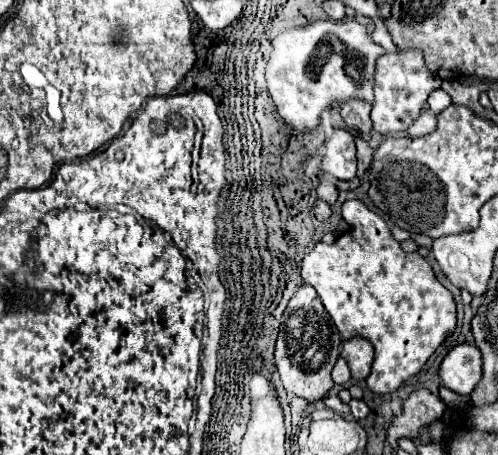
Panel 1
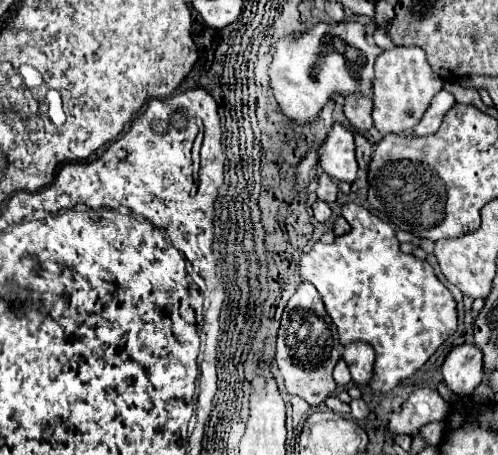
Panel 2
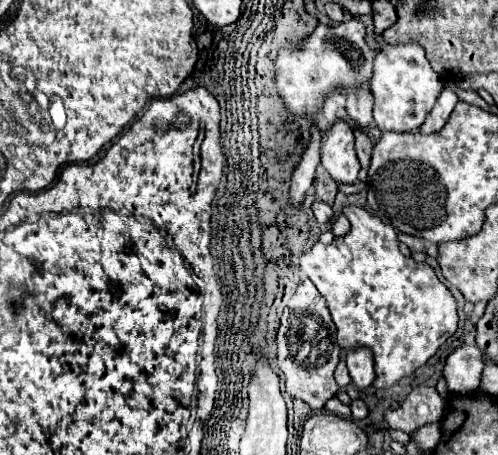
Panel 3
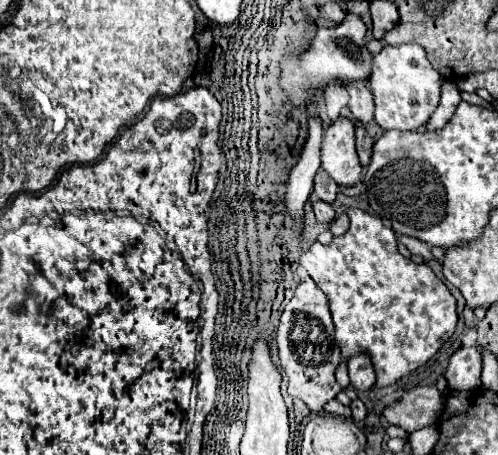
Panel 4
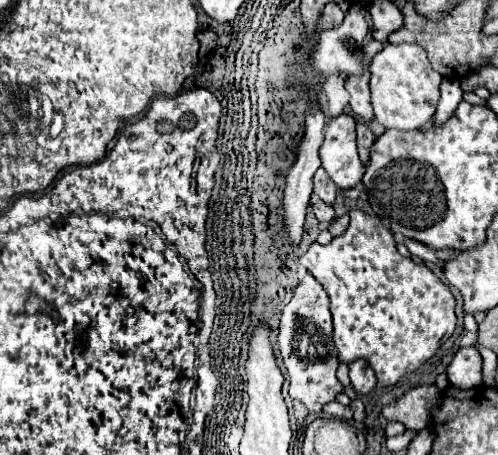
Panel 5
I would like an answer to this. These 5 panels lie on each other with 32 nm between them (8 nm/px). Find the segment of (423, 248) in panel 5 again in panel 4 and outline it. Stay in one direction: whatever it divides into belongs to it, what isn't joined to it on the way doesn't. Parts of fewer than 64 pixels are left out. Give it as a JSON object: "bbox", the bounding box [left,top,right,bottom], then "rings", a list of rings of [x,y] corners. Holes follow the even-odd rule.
{"bbox":[400,236,432,260],"rings":[[[400,236],[400,240],[402,240],[402,244],[408,246],[408,250],[410,250],[412,254],[420,254],[420,256],[424,256],[424,260],[430,260],[430,258],[432,258],[430,248],[428,248],[426,242],[422,242],[422,240],[418,240],[418,238],[408,238],[408,236]]]}

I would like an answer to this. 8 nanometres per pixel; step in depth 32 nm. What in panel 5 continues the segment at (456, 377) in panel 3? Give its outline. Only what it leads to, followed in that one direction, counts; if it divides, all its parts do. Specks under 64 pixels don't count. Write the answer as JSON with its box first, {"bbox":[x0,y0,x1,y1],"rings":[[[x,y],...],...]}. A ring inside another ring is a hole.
{"bbox":[446,346,482,390],"rings":[[[476,346],[460,348],[454,354],[446,370],[446,376],[450,386],[454,388],[464,388],[464,390],[478,388],[482,384],[482,356],[478,348]]]}

